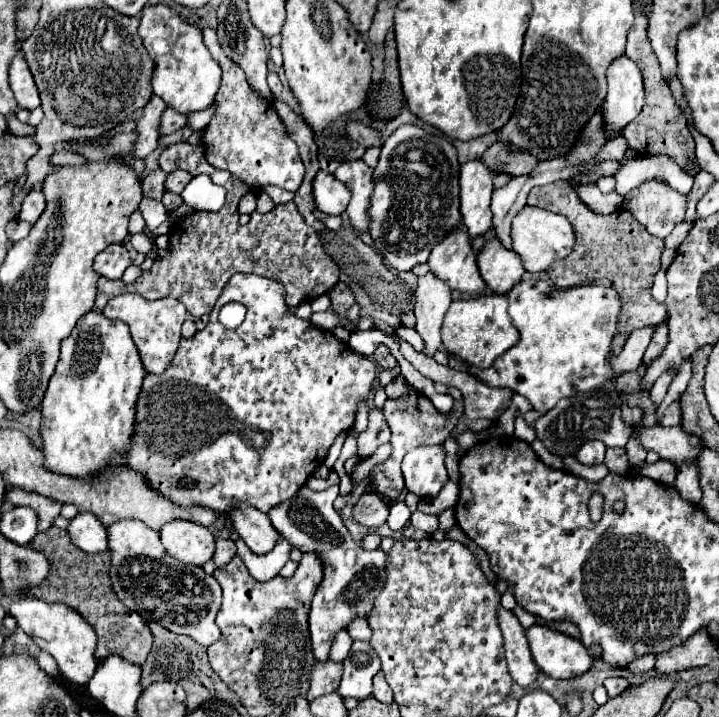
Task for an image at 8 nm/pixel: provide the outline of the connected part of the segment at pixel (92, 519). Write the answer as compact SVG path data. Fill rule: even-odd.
M92 512L76 514L68 524L68 534L72 542L88 554L98 554L108 550L106 528L96 516L92 516Z

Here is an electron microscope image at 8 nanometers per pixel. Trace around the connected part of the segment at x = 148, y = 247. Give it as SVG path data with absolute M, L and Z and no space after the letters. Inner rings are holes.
M143 231L131 236L133 248L142 254L148 254L153 249L153 240Z

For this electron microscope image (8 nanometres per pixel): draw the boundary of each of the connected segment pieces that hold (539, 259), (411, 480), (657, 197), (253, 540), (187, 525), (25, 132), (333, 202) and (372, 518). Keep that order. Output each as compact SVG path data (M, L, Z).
M524 206L512 220L512 240L514 252L520 258L524 258L524 268L528 272L542 272L554 260L566 258L572 252L576 237L571 224L563 215L540 210L534 206Z
M420 446L402 460L406 490L420 498L434 498L448 480L442 446Z
M648 180L640 188L634 188L622 204L636 220L658 238L666 238L676 224L684 220L686 196L672 190L668 184Z
M236 504L236 508L232 508L232 512L228 512L228 518L232 520L234 532L256 554L270 552L280 538L280 534L274 530L270 518L264 512L260 512L258 508L252 508L250 504Z
M174 520L160 530L160 536L168 554L182 564L204 566L214 554L214 536L202 524Z
M15 115L8 120L8 126L10 126L10 132L16 134L16 136L30 136L30 134L34 134L34 128L28 126L28 124L18 122L18 118Z
M318 172L312 182L312 196L316 200L318 210L326 214L342 214L350 202L350 190L346 184L336 180L334 174Z
M364 492L352 510L352 518L358 520L360 524L364 524L366 528L376 528L386 522L388 506L384 504L384 500L378 494Z

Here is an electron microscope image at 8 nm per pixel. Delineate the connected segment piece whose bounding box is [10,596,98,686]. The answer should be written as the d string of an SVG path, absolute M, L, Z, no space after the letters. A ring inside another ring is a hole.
M24 596L24 598L12 600L10 614L16 618L18 626L30 638L34 638L34 644L38 644L42 650L54 656L64 678L68 678L72 684L78 684L78 686L88 684L98 664L94 658L96 632L74 608L68 608L66 604L48 604L48 602Z

